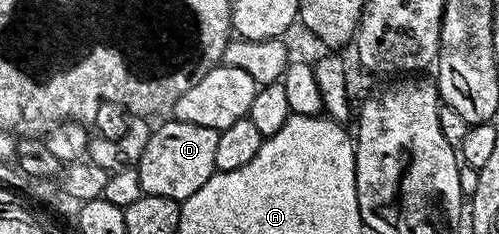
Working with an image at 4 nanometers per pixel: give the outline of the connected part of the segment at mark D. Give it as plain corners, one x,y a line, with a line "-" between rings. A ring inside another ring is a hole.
168,119
151,134
137,166
141,187
149,195
161,195
177,202
188,201
217,172
217,139
219,130
197,127
197,123

